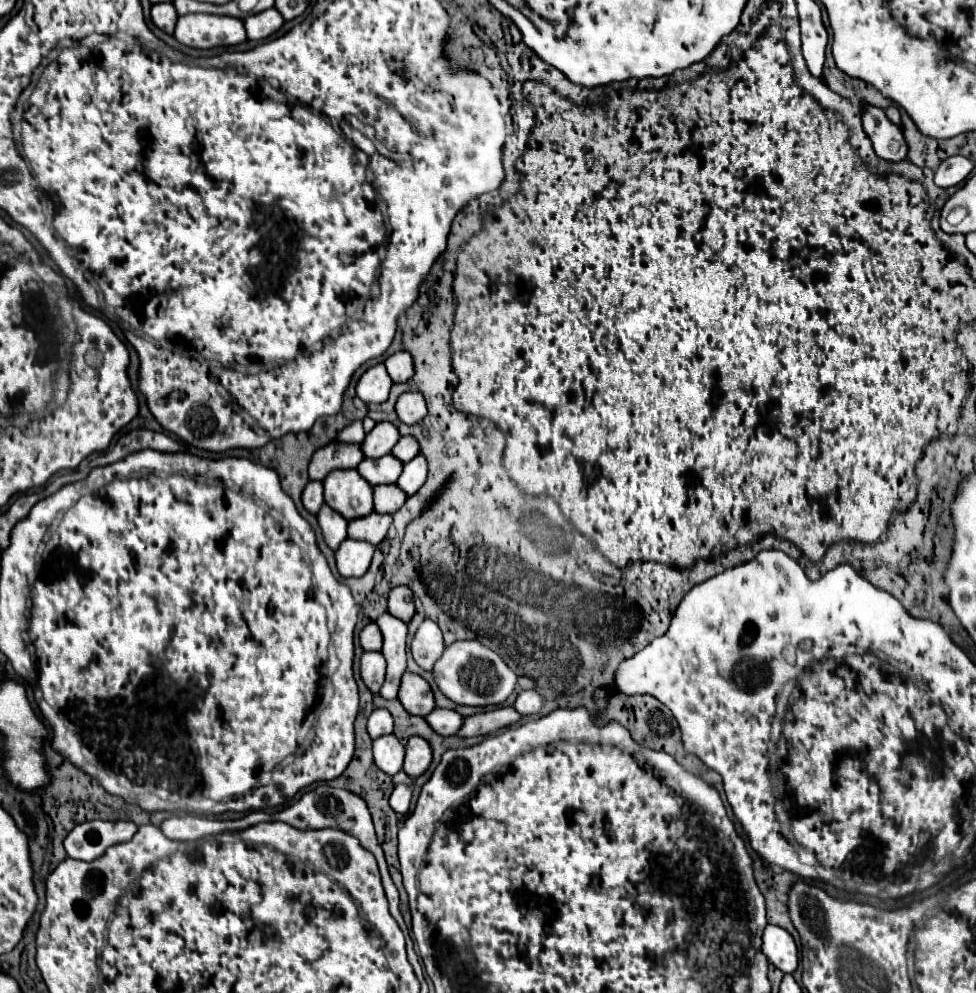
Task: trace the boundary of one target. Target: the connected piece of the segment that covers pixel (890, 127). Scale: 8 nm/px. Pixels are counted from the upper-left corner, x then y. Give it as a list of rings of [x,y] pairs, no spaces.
[[[864,102],[862,104],[862,126],[868,138],[872,140],[874,150],[880,158],[890,160],[890,162],[898,162],[906,158],[908,146],[904,144],[902,130],[900,126],[890,122],[890,118],[886,116],[882,108],[876,108]]]

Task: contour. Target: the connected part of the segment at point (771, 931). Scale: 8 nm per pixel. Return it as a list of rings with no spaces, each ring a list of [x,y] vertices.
[[[768,924],[762,936],[762,952],[782,972],[794,972],[798,966],[798,948],[790,932]]]

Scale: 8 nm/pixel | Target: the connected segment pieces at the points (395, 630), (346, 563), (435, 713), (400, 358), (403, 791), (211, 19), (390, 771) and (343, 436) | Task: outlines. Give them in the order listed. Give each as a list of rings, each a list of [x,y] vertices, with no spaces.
[[[382,614],[378,620],[382,636],[384,636],[384,656],[388,662],[386,682],[380,688],[380,696],[392,700],[398,696],[402,674],[406,672],[406,638],[408,638],[408,624],[392,614]]]
[[[346,538],[336,550],[336,568],[344,578],[364,576],[364,572],[372,562],[372,554],[374,554],[372,544]]]
[[[436,708],[426,716],[426,722],[434,728],[434,732],[442,734],[442,736],[452,736],[458,734],[458,730],[464,724],[464,716],[458,714],[456,710],[442,710]]]
[[[406,350],[388,356],[384,364],[394,382],[408,382],[414,376],[414,358]]]
[[[396,784],[394,792],[390,796],[390,806],[398,812],[398,814],[406,814],[410,808],[410,798],[412,798],[412,788],[406,784]]]
[[[188,14],[180,16],[174,36],[190,48],[234,46],[246,40],[246,28],[240,18],[218,14]]]
[[[386,734],[374,740],[374,764],[388,776],[394,776],[402,770],[404,754],[406,748],[394,734]]]
[[[358,420],[356,424],[350,424],[350,428],[344,428],[344,432],[340,432],[338,440],[344,440],[348,444],[352,444],[352,442],[354,444],[360,444],[364,440],[364,436],[366,436],[366,432],[362,428],[362,422]]]

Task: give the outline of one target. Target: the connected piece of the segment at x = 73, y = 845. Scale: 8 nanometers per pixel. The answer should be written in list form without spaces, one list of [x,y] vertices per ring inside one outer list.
[[[84,822],[76,826],[64,840],[64,848],[70,858],[80,860],[96,860],[100,858],[108,846],[128,842],[138,830],[132,822]]]

